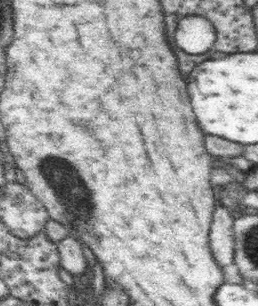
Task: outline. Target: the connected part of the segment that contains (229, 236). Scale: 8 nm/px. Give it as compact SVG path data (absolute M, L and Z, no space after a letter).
M217 205L212 212L212 222L208 239L210 251L220 267L233 264L235 251L235 236L233 231L234 217L224 205Z

